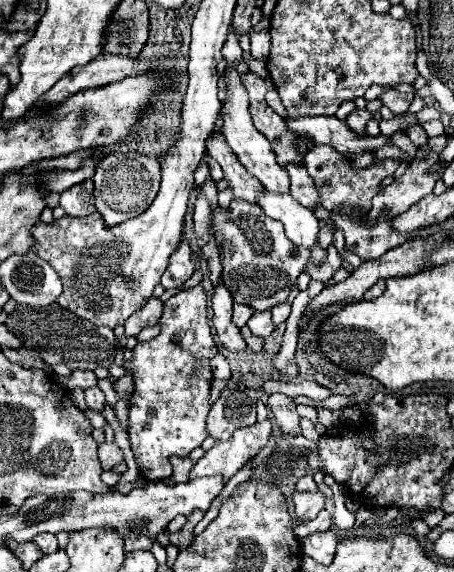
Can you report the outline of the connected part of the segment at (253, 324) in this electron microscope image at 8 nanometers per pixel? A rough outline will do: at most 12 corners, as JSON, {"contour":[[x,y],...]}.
{"contour":[[271,311],[253,313],[249,329],[257,337],[269,337],[275,331]]}

